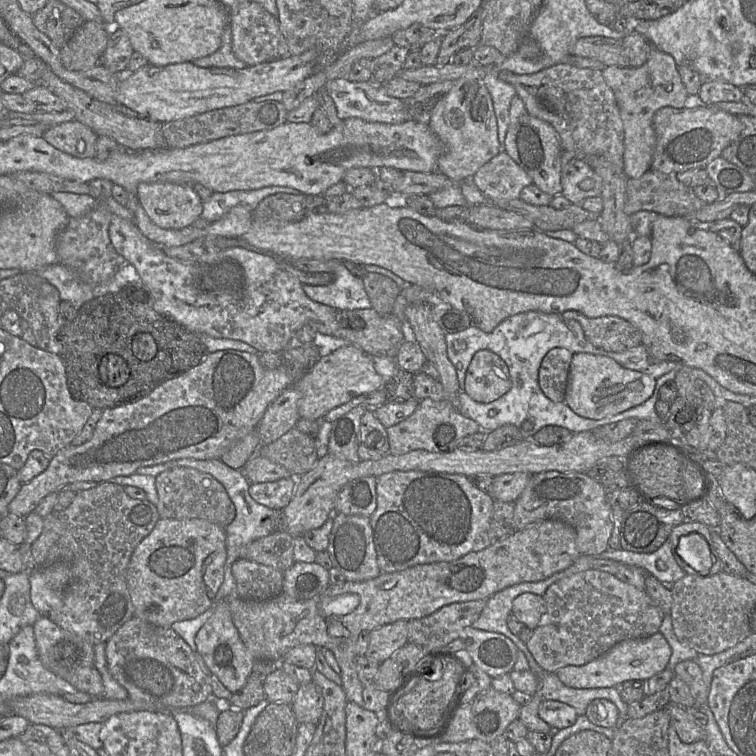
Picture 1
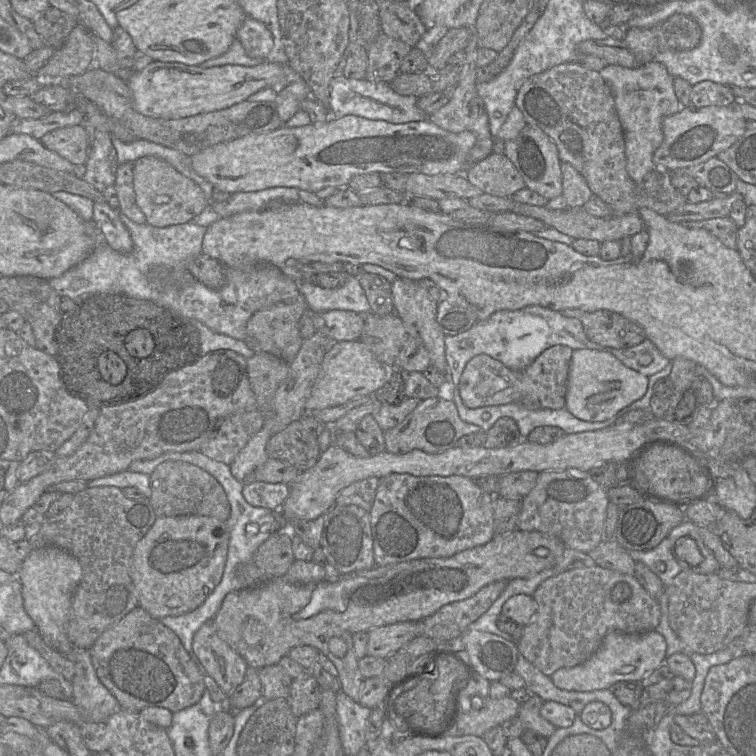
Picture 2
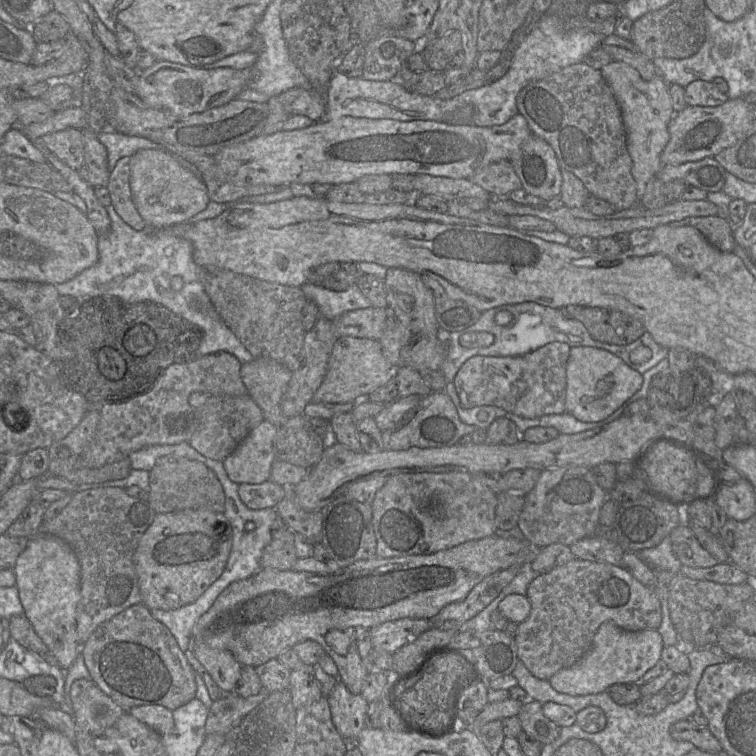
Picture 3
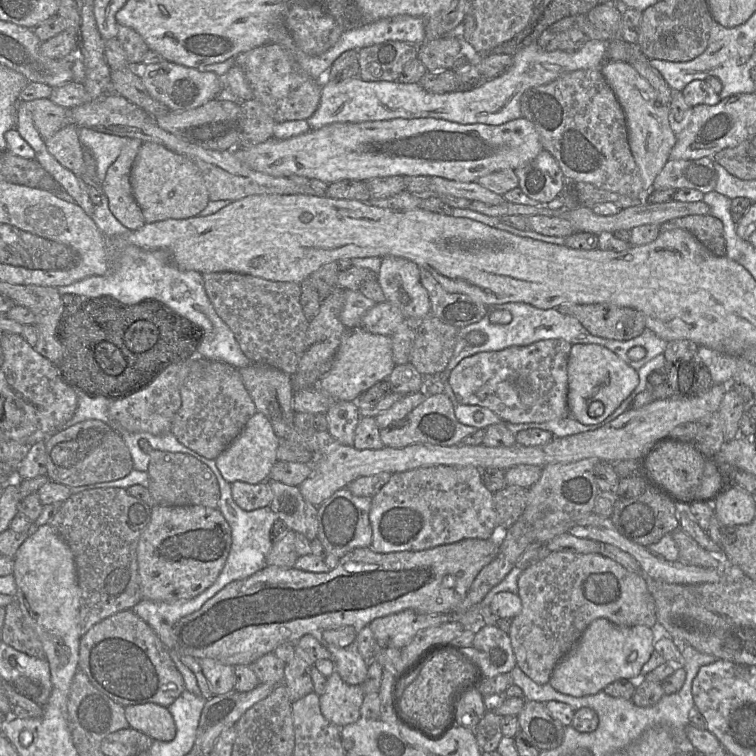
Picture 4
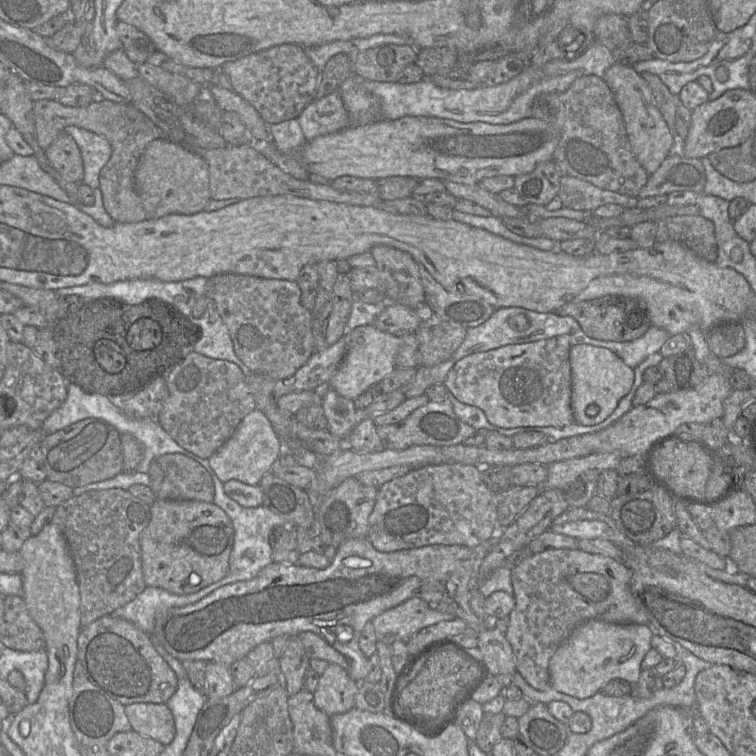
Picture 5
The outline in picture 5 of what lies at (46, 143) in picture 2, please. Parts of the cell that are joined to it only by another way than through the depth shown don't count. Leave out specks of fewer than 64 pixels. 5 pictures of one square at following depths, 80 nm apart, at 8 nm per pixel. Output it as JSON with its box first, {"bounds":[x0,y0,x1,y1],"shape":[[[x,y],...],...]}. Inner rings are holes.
{"bounds":[45,132,84,182],"shape":[[[61,132],[45,149],[49,163],[69,182],[82,181],[84,168],[80,150],[75,140],[67,133]]]}

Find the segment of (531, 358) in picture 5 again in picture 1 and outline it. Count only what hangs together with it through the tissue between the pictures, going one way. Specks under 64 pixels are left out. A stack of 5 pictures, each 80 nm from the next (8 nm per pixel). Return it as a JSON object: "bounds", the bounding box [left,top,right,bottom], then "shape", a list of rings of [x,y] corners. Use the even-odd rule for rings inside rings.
{"bounds":[464,348,573,403],"shape":[[[553,348],[543,357],[538,384],[553,402],[564,402],[573,353],[566,348]],[[482,349],[476,352],[468,366],[464,392],[476,402],[490,403],[512,386],[506,363],[494,352]]]}

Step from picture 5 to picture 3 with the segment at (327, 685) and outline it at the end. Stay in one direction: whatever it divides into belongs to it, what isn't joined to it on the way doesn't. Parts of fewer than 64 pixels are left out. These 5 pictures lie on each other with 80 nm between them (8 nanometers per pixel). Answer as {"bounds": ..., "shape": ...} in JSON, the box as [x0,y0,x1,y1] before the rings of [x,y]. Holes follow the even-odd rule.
{"bounds":[327,680,368,743],"shape":[[[341,680],[327,696],[327,702],[337,731],[349,743],[355,743],[365,727],[368,702],[361,694],[351,693]]]}

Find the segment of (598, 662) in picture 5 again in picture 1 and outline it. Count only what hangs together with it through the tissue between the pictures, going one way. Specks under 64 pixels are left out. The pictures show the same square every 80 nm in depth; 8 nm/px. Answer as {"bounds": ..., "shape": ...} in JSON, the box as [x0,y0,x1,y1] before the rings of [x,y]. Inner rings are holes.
{"bounds":[554,631,671,688],"shape":[[[659,631],[648,637],[621,641],[584,665],[565,666],[554,673],[563,684],[571,688],[619,687],[628,680],[648,680],[667,668],[670,656],[671,647]]]}

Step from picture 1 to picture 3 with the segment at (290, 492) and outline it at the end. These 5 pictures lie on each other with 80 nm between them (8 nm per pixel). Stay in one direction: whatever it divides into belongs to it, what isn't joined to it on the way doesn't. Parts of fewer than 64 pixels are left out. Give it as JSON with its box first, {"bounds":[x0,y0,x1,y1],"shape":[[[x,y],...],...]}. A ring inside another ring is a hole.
{"bounds":[238,480,284,509],"shape":[[[266,480],[260,484],[242,483],[238,486],[241,501],[250,509],[276,508],[284,498],[284,487]]]}

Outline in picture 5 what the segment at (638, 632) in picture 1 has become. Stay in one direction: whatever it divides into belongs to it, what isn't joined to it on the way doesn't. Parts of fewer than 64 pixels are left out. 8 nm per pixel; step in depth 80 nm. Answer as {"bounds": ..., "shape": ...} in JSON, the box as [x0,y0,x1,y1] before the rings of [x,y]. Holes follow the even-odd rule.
{"bounds":[505,549,648,691],"shape":[[[554,549],[527,555],[511,569],[511,582],[515,606],[509,614],[509,626],[505,638],[515,656],[516,671],[526,682],[539,691],[551,687],[549,661],[559,646],[582,622],[601,619],[616,624],[648,624],[645,613],[639,608],[631,591],[632,569],[623,561],[601,554],[576,549]]]}

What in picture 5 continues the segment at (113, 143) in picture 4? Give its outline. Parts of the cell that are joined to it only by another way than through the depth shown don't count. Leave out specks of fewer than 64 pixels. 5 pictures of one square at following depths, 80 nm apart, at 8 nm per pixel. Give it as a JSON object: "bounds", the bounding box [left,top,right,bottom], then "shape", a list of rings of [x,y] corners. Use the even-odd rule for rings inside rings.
{"bounds":[63,125,112,189],"shape":[[[69,125],[63,132],[77,143],[83,160],[82,183],[95,189],[99,186],[99,174],[111,157],[112,148],[106,138],[81,127]]]}

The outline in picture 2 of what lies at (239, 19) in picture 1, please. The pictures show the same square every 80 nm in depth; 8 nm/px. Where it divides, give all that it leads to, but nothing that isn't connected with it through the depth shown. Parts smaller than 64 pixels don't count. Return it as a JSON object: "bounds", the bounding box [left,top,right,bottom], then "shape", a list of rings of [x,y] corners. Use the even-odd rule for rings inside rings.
{"bounds":[236,16,274,61],"shape":[[[249,16],[238,29],[236,38],[248,56],[260,61],[266,60],[274,44],[273,35],[266,25]]]}

